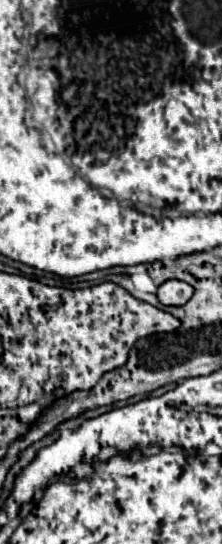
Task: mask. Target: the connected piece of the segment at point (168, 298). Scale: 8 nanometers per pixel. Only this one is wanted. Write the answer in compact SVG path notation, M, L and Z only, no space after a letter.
M166 280L164 284L158 286L158 300L166 306L184 306L192 294L194 288L182 280Z

